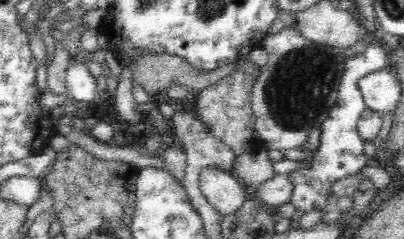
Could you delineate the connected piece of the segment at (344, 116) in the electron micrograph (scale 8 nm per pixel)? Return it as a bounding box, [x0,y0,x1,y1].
[288,39,387,215]

